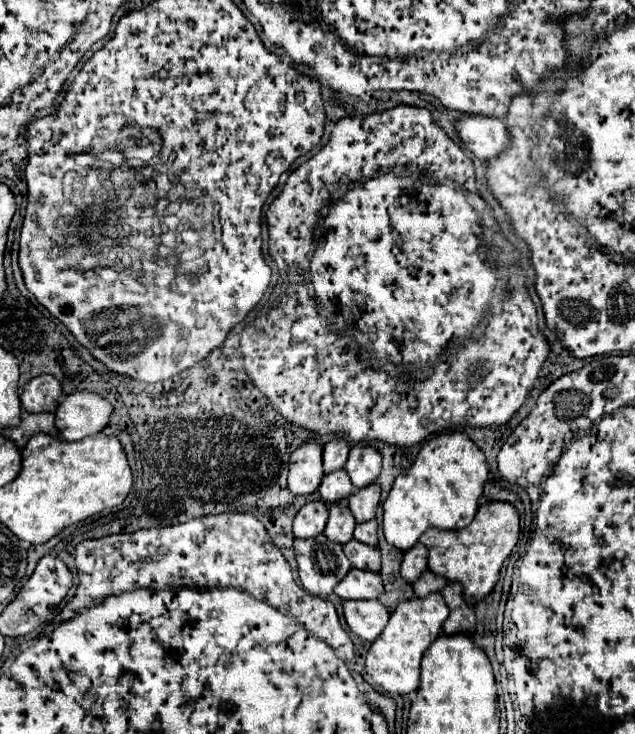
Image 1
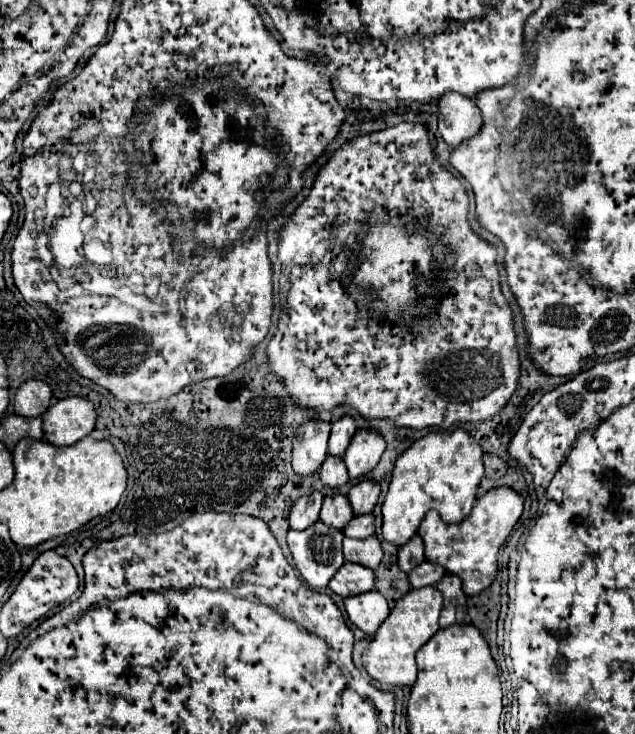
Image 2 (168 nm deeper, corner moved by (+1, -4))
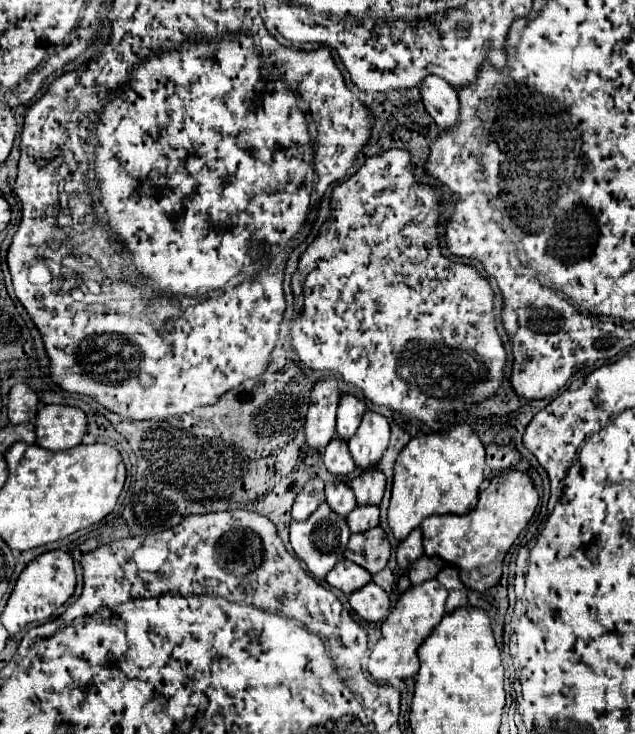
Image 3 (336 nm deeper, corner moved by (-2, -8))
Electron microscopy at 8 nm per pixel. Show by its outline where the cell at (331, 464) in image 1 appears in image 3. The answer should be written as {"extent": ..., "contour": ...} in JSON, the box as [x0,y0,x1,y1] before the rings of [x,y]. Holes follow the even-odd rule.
{"extent":[337,394,365,440],"contour":[[[353,394],[341,396],[339,408],[337,408],[337,436],[343,440],[349,440],[359,428],[363,412],[365,412],[365,402],[361,402],[357,396]]]}

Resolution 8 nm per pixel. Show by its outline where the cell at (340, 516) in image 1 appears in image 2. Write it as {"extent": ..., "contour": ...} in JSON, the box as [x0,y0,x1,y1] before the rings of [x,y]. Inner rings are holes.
{"extent":[320,494,352,530],"contour":[[[328,494],[322,504],[320,520],[324,524],[330,524],[330,528],[344,530],[348,520],[352,520],[352,508],[348,504],[348,498],[344,494]]]}

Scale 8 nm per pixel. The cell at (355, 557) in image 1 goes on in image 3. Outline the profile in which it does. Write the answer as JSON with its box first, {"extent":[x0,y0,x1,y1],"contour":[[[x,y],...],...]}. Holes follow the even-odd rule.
{"extent":[345,526,391,574],"contour":[[[381,526],[371,528],[371,532],[359,532],[349,538],[345,558],[363,566],[367,572],[377,574],[385,568],[391,554],[391,544]]]}

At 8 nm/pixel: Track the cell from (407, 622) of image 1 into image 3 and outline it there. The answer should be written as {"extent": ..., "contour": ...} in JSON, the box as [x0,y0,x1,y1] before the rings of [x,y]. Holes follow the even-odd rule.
{"extent":[367,580,447,680],"contour":[[[427,580],[417,586],[409,586],[407,592],[401,594],[395,608],[383,620],[381,638],[373,646],[367,658],[367,670],[375,680],[391,680],[391,678],[413,678],[419,670],[417,648],[419,644],[433,632],[435,624],[441,622],[445,614],[447,590],[437,580]]]}

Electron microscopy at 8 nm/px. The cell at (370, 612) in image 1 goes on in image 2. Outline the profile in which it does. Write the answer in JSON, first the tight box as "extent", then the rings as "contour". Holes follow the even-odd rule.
{"extent":[344,590,390,636],"contour":[[[376,590],[346,598],[344,606],[346,606],[346,614],[352,620],[352,624],[356,624],[364,634],[370,634],[370,636],[380,628],[380,624],[390,614],[386,598],[378,594]]]}

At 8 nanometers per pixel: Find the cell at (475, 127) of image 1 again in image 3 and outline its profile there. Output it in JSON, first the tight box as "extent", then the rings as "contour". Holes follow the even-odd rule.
{"extent":[419,76,459,130],"contour":[[[427,76],[427,80],[423,80],[423,84],[419,86],[419,92],[427,114],[441,130],[455,126],[459,114],[459,98],[457,90],[451,88],[451,84],[447,84],[439,76]]]}

